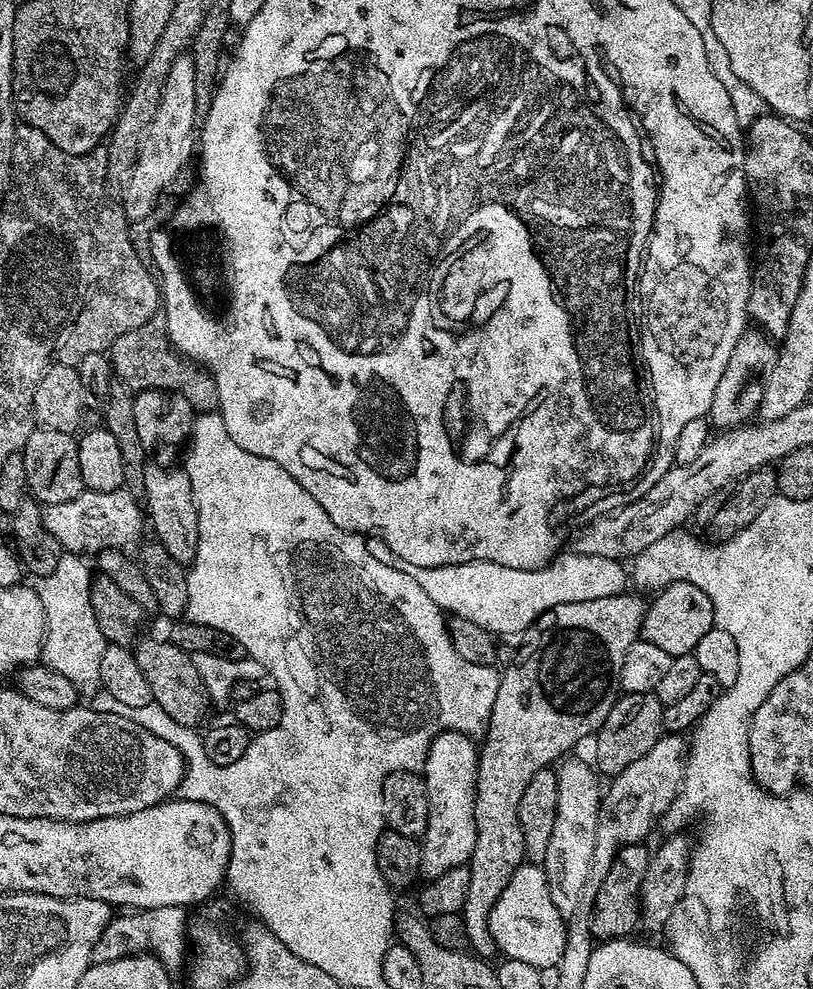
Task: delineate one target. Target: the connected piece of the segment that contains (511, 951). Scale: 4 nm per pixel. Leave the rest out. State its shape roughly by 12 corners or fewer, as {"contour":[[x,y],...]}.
{"contour":[[538,864],[514,870],[488,925],[507,959],[559,964],[566,918]]}

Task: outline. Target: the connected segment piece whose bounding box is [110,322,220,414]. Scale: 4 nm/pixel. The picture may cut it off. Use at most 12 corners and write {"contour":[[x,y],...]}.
{"contour":[[149,322],[113,342],[115,379],[170,390],[200,414],[220,407],[208,369]]}

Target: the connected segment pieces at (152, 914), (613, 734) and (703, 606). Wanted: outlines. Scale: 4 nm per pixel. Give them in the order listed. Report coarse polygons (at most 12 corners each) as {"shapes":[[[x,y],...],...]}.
{"shapes":[[[178,906],[113,915],[92,964],[157,956],[185,963],[190,916]],[[655,692],[617,699],[594,737],[605,777],[638,762],[665,735]],[[675,580],[644,612],[640,635],[673,658],[695,653],[714,606]]]}

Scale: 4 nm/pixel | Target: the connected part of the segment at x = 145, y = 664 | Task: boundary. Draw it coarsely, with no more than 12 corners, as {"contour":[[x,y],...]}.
{"contour":[[167,638],[135,641],[155,707],[200,726],[210,701],[192,657]]}

